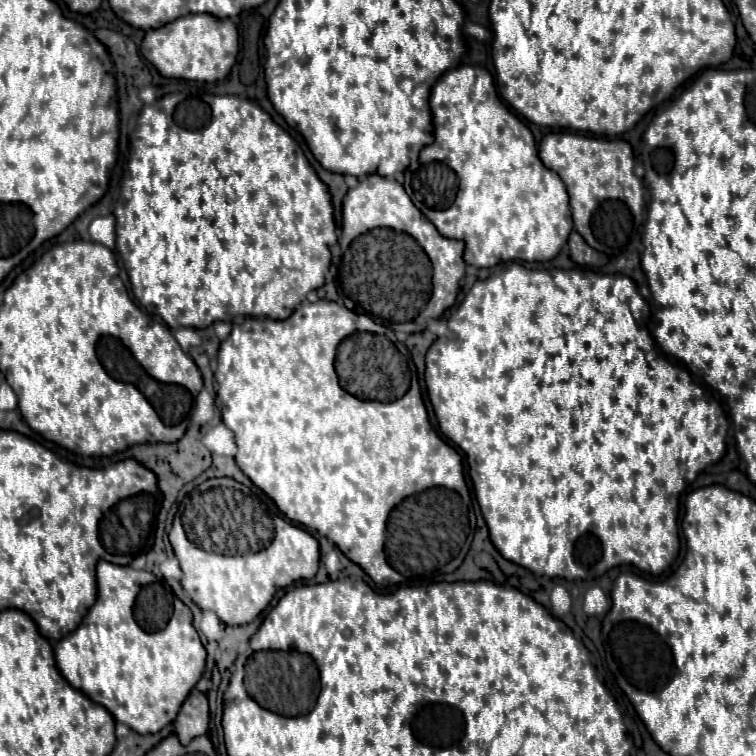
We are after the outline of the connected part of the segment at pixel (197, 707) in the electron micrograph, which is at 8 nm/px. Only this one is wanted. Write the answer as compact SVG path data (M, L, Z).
M196 688L188 694L186 702L180 708L180 714L174 722L176 726L176 736L180 738L182 744L188 744L192 738L206 734L208 730L208 718L210 718L210 708L208 708L208 698L206 694L198 692Z

